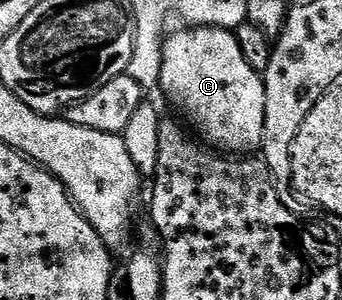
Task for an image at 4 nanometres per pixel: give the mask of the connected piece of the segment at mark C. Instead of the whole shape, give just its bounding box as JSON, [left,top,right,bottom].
[160,27,265,153]

